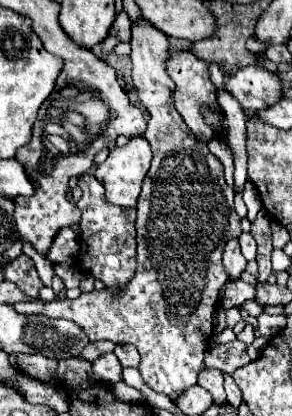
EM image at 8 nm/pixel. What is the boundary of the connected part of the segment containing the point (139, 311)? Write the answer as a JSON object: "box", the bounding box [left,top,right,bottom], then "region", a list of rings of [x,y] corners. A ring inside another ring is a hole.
{"box":[16,19,240,399],"region":[[[144,19],[132,27],[132,81],[138,93],[140,103],[146,107],[150,119],[144,137],[152,147],[152,167],[144,179],[142,193],[138,197],[138,217],[136,217],[136,243],[138,243],[138,269],[132,281],[128,281],[126,291],[102,289],[82,293],[78,299],[56,299],[50,303],[26,301],[16,303],[18,313],[46,315],[54,319],[70,319],[80,325],[92,341],[108,339],[114,343],[132,343],[140,353],[140,373],[154,391],[166,393],[170,399],[182,395],[188,387],[196,385],[198,373],[204,369],[204,351],[208,339],[214,331],[212,315],[218,307],[220,291],[228,281],[228,275],[222,267],[222,253],[228,239],[240,237],[240,217],[234,211],[234,189],[224,181],[222,163],[206,149],[200,149],[200,141],[188,133],[188,125],[180,119],[172,103],[174,82],[166,73],[168,61],[168,39],[162,31],[154,29]]]}

